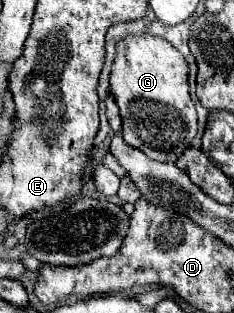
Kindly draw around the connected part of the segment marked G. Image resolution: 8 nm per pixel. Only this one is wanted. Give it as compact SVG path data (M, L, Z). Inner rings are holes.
M128 34L116 48L116 60L110 74L110 90L116 96L116 104L120 108L124 140L130 146L142 150L146 156L158 162L176 162L184 154L184 150L190 148L198 132L198 118L194 102L190 98L188 64L184 56L164 38L152 34Z

